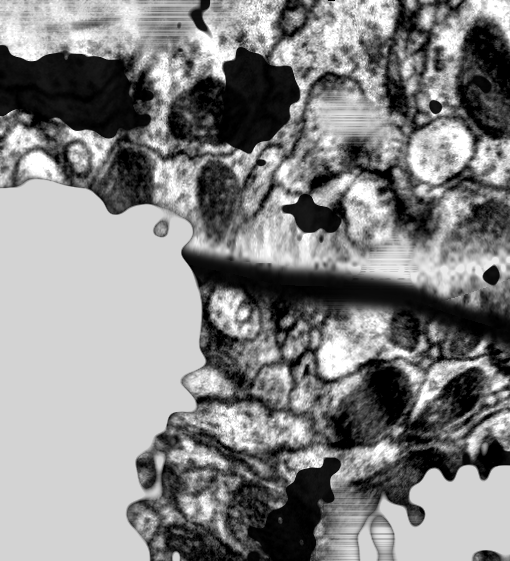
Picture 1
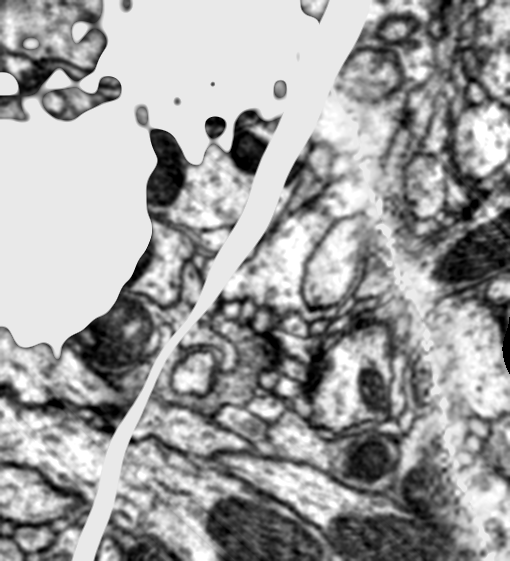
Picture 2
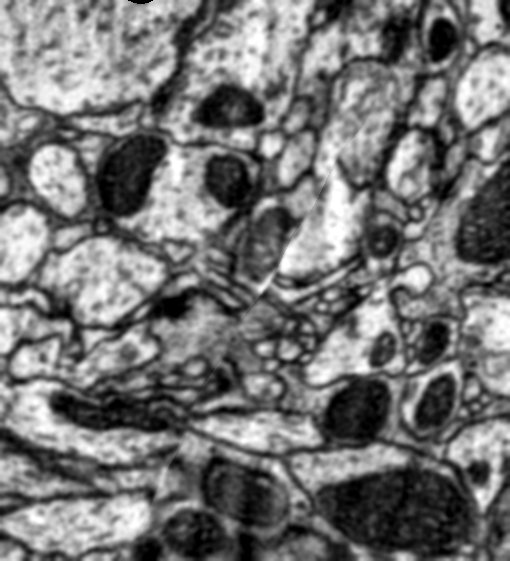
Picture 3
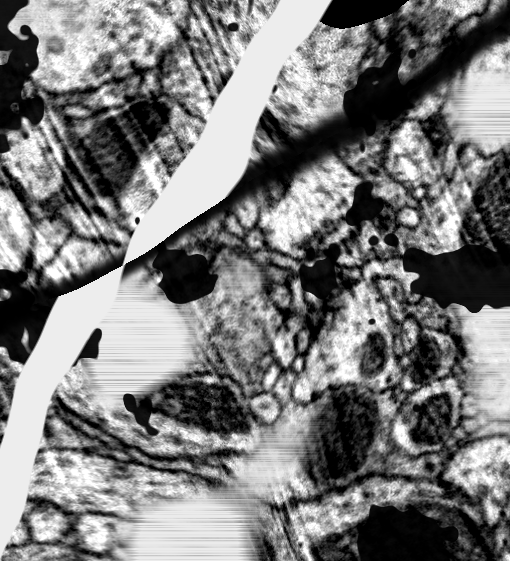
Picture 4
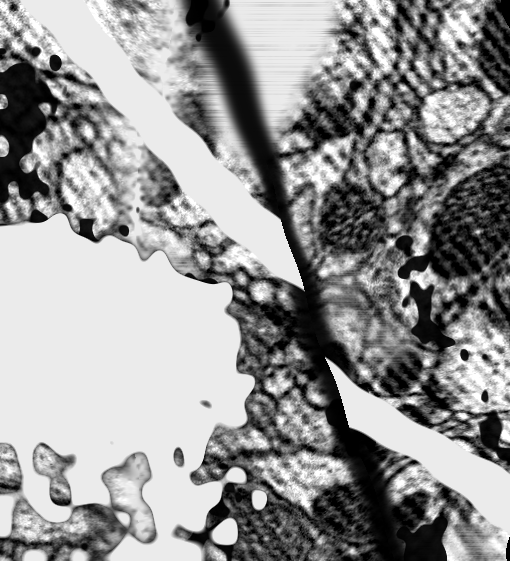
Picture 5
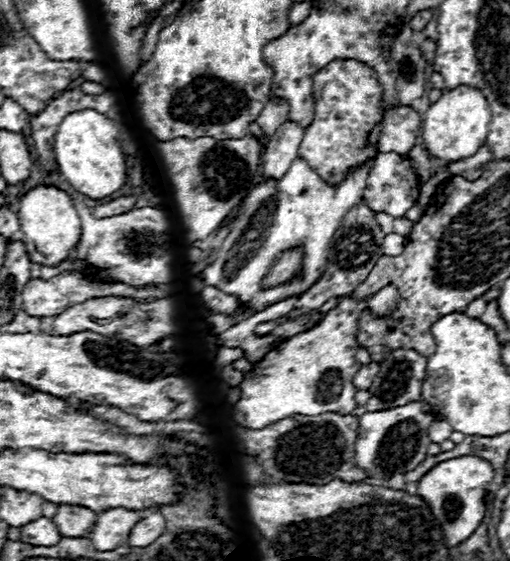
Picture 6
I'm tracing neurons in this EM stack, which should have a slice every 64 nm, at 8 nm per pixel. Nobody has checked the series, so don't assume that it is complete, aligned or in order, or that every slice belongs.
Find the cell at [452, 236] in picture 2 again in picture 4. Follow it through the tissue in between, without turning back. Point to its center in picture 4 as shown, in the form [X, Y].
[473, 239]

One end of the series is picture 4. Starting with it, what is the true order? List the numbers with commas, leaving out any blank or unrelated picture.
4, 3, 6, 1, 5, 2

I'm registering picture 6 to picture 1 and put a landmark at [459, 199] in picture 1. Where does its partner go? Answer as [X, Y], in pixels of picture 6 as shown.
[472, 180]

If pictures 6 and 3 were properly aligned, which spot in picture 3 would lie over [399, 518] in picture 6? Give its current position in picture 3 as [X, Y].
[426, 487]

